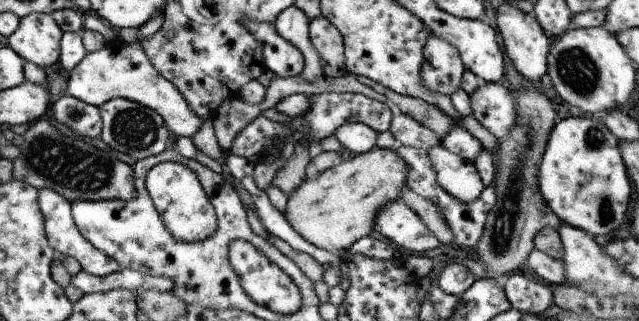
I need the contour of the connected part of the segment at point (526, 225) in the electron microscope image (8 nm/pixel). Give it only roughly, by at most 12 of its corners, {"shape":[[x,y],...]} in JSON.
{"shape":[[534,87],[494,153],[496,203],[477,243],[486,278],[523,269],[535,235],[563,221],[539,167],[558,122]]}

